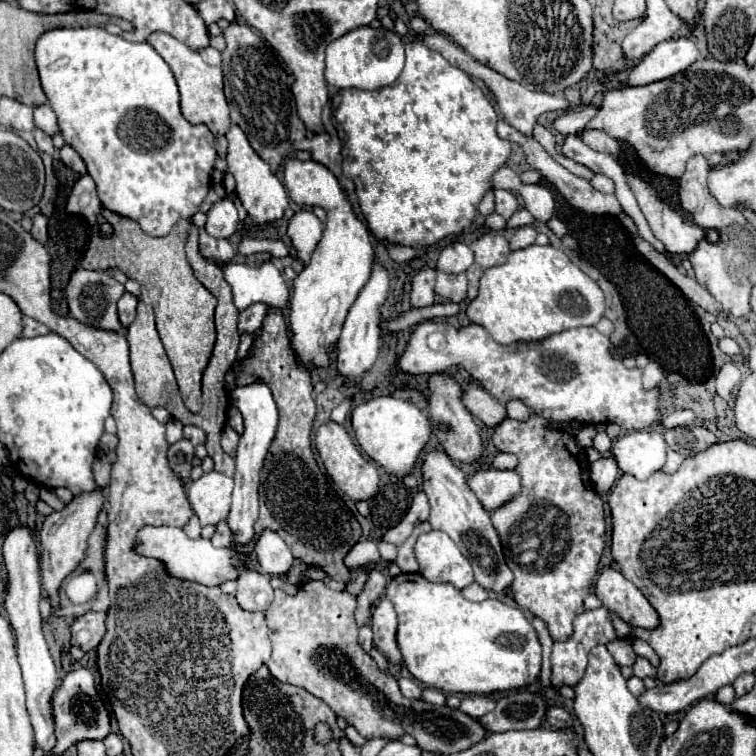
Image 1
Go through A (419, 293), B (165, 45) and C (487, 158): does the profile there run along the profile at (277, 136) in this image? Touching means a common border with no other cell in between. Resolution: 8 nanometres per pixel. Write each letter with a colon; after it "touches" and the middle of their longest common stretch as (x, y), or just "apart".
A: apart
B: touches (223, 89)
C: touches (341, 165)

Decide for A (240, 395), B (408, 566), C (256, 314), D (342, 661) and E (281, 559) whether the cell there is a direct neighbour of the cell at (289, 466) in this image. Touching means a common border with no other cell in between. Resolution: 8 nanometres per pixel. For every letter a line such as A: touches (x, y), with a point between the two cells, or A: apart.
A: touches (270, 444)
B: apart
C: touches (263, 321)
D: touches (304, 560)
E: touches (279, 536)

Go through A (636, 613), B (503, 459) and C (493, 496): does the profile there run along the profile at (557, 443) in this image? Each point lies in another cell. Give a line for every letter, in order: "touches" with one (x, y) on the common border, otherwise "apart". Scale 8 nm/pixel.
A: touches (593, 582)
B: touches (514, 455)
C: touches (512, 496)

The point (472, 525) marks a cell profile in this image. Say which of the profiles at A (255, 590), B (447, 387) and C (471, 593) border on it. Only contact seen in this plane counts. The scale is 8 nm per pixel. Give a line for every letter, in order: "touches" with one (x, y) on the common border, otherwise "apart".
A: apart
B: touches (449, 455)
C: touches (481, 585)

